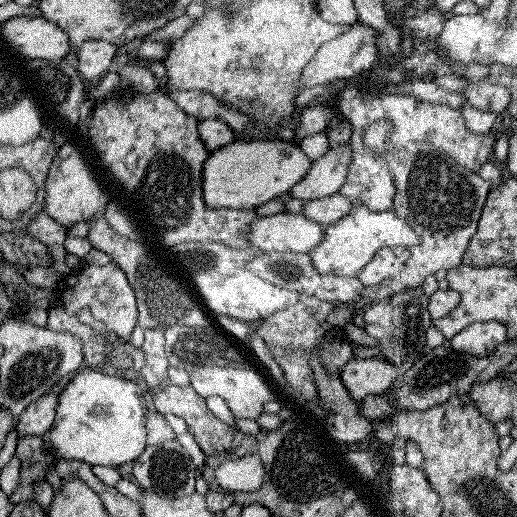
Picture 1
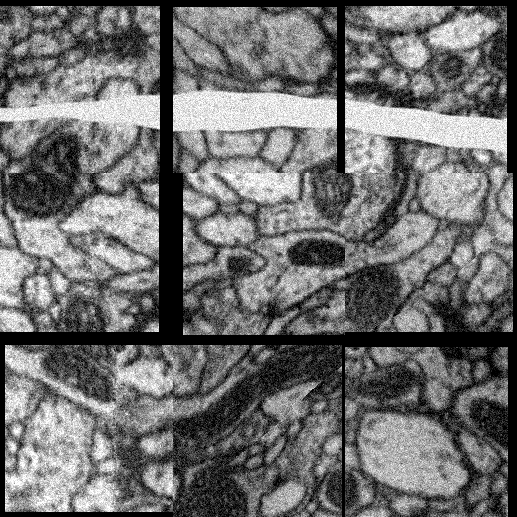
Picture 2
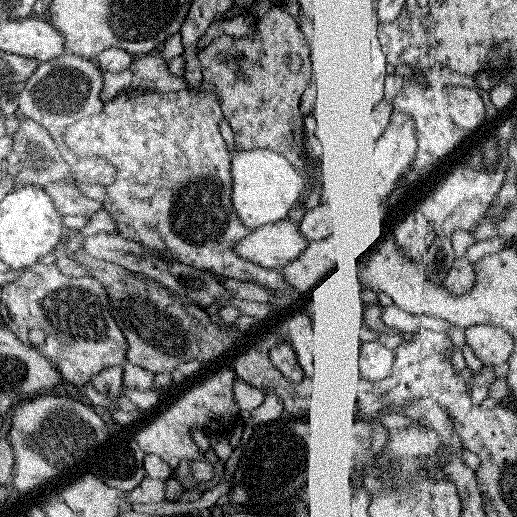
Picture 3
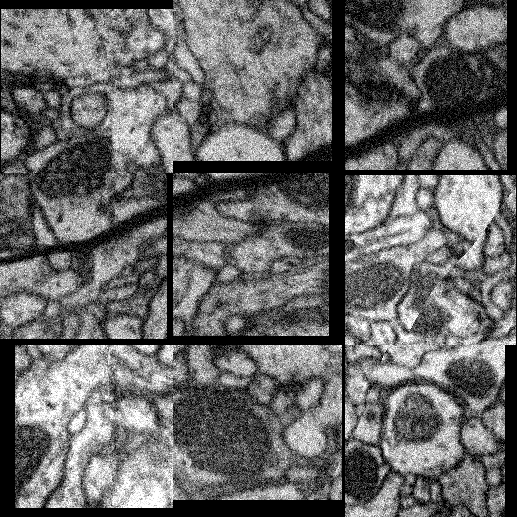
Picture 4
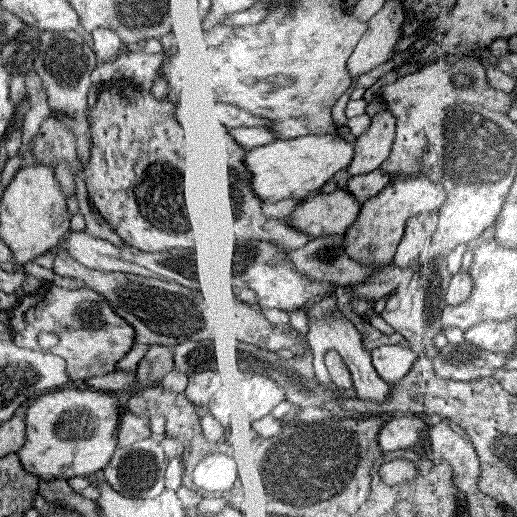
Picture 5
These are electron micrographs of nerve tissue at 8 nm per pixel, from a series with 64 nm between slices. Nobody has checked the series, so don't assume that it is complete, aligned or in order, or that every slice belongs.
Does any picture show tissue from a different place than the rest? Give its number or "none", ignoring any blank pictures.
none

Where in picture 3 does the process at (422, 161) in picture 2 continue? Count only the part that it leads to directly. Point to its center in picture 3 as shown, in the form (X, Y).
(70, 200)

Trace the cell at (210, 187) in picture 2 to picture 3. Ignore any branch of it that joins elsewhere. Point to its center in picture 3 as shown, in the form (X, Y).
(394, 154)

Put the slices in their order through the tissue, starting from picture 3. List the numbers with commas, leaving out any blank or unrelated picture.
3, 4, 5, 1, 2

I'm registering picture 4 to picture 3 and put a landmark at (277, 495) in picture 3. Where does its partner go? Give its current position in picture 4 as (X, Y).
(220, 461)

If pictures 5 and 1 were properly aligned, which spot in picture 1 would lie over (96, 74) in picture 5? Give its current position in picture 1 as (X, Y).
(85, 89)

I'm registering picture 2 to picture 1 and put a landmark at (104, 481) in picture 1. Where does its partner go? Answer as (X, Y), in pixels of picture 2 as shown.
(412, 512)

